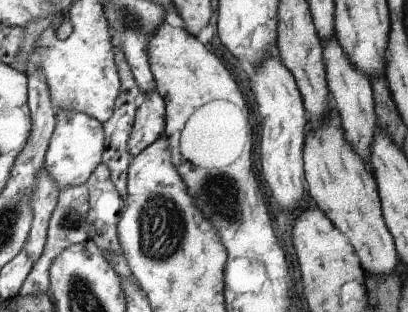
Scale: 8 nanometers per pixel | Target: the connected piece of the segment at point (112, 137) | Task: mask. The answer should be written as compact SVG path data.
M114 40L114 46L117 50L116 62L120 70L121 86L123 88L122 94L117 100L117 110L108 122L103 123L105 140L104 151L102 152L102 163L109 169L110 179L112 180L116 191L122 196L122 198L124 198L127 194L127 173L132 160L132 156L128 151L128 140L130 140L130 134L135 122L135 116L137 108L139 107L139 99L141 98L141 94L138 84L136 84L136 80L132 75L130 66L126 61L124 52L122 52L122 48L120 48L120 46L117 46L117 40Z

